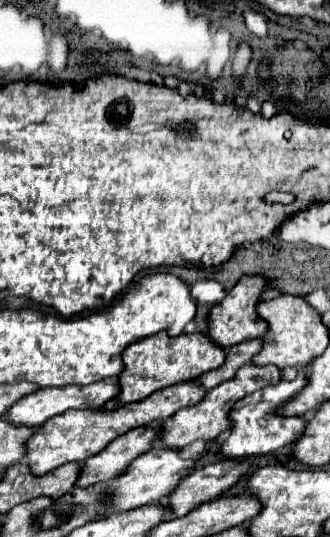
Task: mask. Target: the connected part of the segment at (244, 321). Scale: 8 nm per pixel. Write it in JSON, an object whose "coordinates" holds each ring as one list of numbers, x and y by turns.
{"coordinates":[[253,274,253,276,243,276,237,286,227,294,227,298,213,306,213,310,209,312,211,316,211,324,209,324,209,332,211,332,211,338,223,346,223,348,229,348,233,344,239,344,239,342,245,342,245,340,253,340,253,338,263,338,265,332,267,332,267,322,263,318,259,318,257,314,257,304,261,300,261,296,265,294,265,290,269,288,269,282,265,276,259,276,259,274]]}

